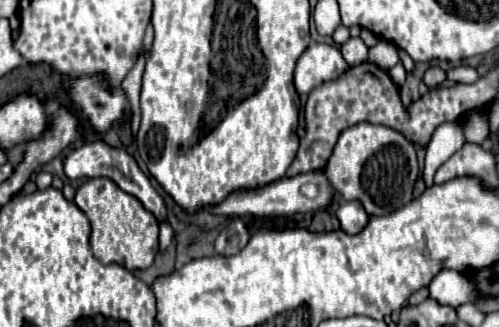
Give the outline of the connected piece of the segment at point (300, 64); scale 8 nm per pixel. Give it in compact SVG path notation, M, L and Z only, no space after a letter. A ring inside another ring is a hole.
M311 42L297 60L295 88L299 94L309 94L315 86L339 78L347 68L349 64L335 44Z

